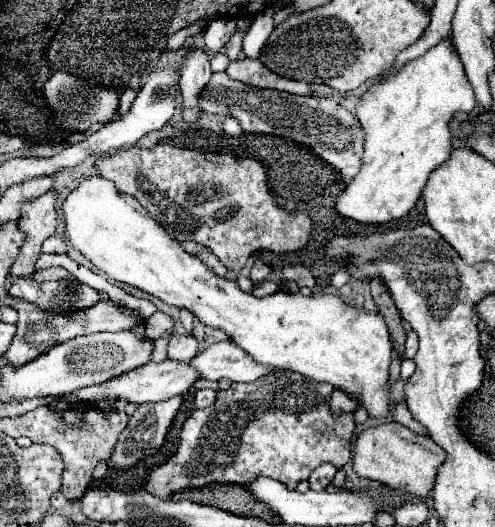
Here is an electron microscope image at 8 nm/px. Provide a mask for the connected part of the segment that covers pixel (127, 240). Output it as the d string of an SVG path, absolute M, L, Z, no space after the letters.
M101 175L83 177L83 181L77 183L77 187L65 197L61 211L67 243L73 249L77 249L85 259L89 259L109 279L143 289L153 297L159 297L167 305L189 309L205 325L223 329L229 335L229 339L233 339L235 345L239 345L241 349L247 351L249 357L253 357L255 363L273 369L295 371L313 381L329 383L335 389L341 389L343 393L357 399L359 405L365 407L369 417L389 415L391 411L389 365L393 355L393 343L389 343L389 329L385 327L385 319L381 319L381 315L369 313L363 307L351 307L339 295L331 293L305 297L301 293L277 291L263 299L251 293L243 293L235 279L213 275L199 259L185 253L179 241L175 241L163 227L149 219L149 213L137 203L137 199L117 191L113 181Z

